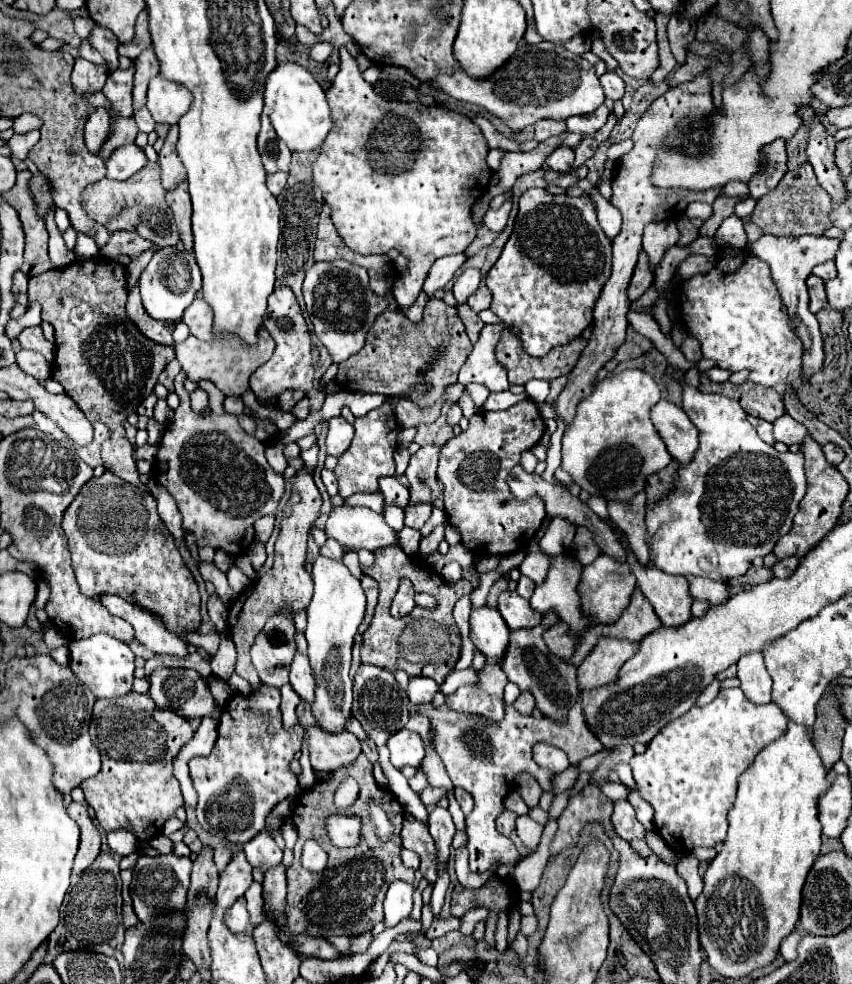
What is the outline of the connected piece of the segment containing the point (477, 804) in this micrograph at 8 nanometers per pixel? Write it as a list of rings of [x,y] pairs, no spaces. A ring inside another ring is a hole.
[[[430,702],[412,708],[410,714],[426,716],[432,722],[434,746],[436,746],[436,752],[442,756],[442,762],[446,766],[446,772],[454,788],[462,788],[470,792],[474,798],[473,811],[466,816],[466,832],[470,868],[472,872],[478,872],[478,874],[502,864],[516,866],[522,858],[514,842],[496,830],[496,816],[504,810],[504,798],[514,788],[516,776],[522,772],[528,772],[542,786],[544,792],[550,792],[552,774],[546,768],[540,768],[538,764],[532,762],[532,744],[548,742],[564,750],[568,754],[570,764],[578,764],[582,758],[592,756],[604,748],[600,740],[596,740],[596,736],[588,732],[584,724],[584,716],[580,712],[580,702],[572,706],[572,710],[568,712],[568,718],[564,720],[552,720],[548,716],[542,716],[538,720],[534,716],[520,714],[514,706],[506,706],[504,720],[492,722],[478,714],[456,712],[448,708],[448,704],[434,706]]]

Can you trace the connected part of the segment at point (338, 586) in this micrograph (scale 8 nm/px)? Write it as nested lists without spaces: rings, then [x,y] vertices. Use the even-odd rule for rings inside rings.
[[[318,556],[312,568],[314,578],[314,598],[308,612],[308,628],[304,635],[308,640],[308,658],[316,678],[316,700],[312,712],[318,720],[318,726],[328,732],[344,730],[346,718],[352,708],[352,680],[348,678],[352,644],[358,632],[358,626],[364,620],[366,596],[360,580],[344,566],[342,560],[332,560]]]

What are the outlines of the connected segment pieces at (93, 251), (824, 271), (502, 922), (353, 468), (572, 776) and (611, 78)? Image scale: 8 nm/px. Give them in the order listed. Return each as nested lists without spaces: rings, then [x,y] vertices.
[[[78,234],[78,242],[76,242],[76,248],[74,248],[74,254],[76,254],[78,260],[90,260],[90,258],[98,256],[96,240],[92,240],[92,236]]]
[[[828,260],[828,262],[820,264],[820,266],[816,266],[816,268],[812,270],[812,274],[814,274],[814,276],[818,276],[818,278],[822,278],[824,282],[826,282],[826,280],[830,280],[832,276],[836,276],[836,266],[834,266],[834,260]]]
[[[502,911],[499,913],[495,932],[496,948],[501,952],[508,947],[507,942],[508,926],[509,926],[509,913],[508,911]]]
[[[388,398],[380,408],[370,410],[366,416],[354,420],[354,440],[350,448],[338,458],[338,466],[334,468],[334,474],[338,478],[338,494],[348,498],[352,494],[364,492],[364,494],[374,494],[378,492],[378,478],[382,476],[394,476],[396,464],[394,464],[394,450],[396,450],[396,436],[400,432],[400,426],[394,418],[392,412],[392,402],[396,398]]]
[[[570,766],[568,770],[564,770],[562,774],[556,774],[554,778],[552,778],[552,784],[554,784],[554,796],[556,794],[560,794],[560,792],[566,792],[574,782],[576,782],[576,778],[578,778],[578,772],[576,772],[576,768],[574,766]]]
[[[604,72],[600,76],[600,84],[604,88],[604,94],[612,100],[620,100],[624,96],[624,80],[616,72]]]

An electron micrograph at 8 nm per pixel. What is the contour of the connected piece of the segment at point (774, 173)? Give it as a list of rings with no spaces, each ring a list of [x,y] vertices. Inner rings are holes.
[[[774,140],[772,144],[766,144],[762,148],[762,162],[760,162],[760,172],[750,178],[748,188],[750,188],[750,198],[758,200],[764,194],[768,194],[780,178],[788,172],[786,168],[786,142],[784,140]]]

